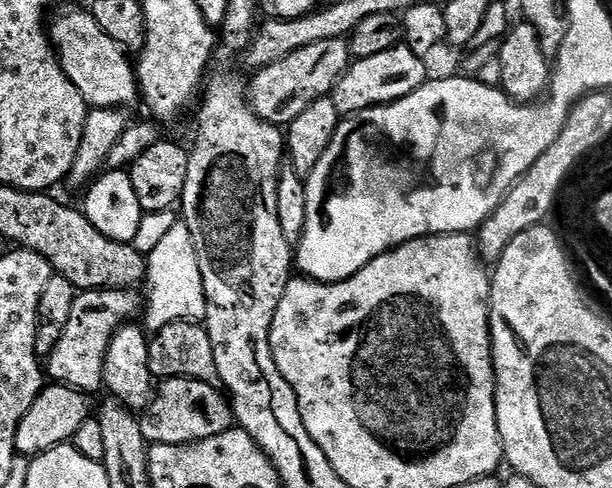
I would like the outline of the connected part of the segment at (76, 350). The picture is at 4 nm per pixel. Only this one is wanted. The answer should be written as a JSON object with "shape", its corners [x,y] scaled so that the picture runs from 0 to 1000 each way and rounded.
{"shape":[[[160,590],[137,594],[126,605],[114,635],[114,660],[101,676],[101,693],[85,713],[75,734],[75,770],[87,787],[106,787],[139,807],[170,795],[170,736],[173,717],[194,672],[217,654],[230,637],[232,607],[227,596],[208,590]]]}

